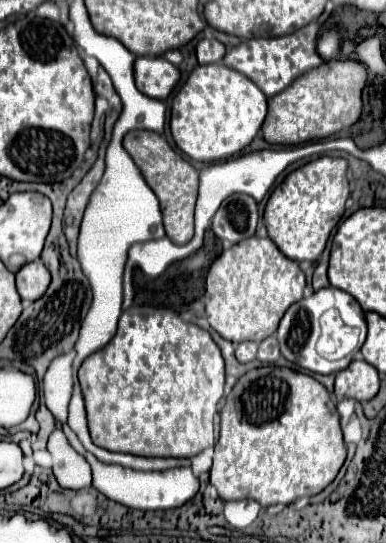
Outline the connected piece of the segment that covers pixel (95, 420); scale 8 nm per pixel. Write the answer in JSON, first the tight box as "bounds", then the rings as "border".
{"bounds":[79,305,225,457],"border":[[[141,305],[141,307],[129,307],[127,311],[123,311],[115,337],[103,349],[99,349],[97,353],[89,355],[83,361],[83,365],[79,369],[79,383],[81,383],[81,389],[83,389],[83,397],[85,397],[85,409],[87,409],[91,439],[93,439],[95,445],[99,445],[107,451],[141,455],[141,457],[193,457],[193,455],[201,453],[203,449],[215,445],[213,419],[215,419],[217,405],[223,397],[223,387],[225,387],[223,357],[221,357],[221,351],[219,351],[217,343],[211,339],[211,335],[205,329],[201,329],[193,323],[185,323],[173,309]]]}

